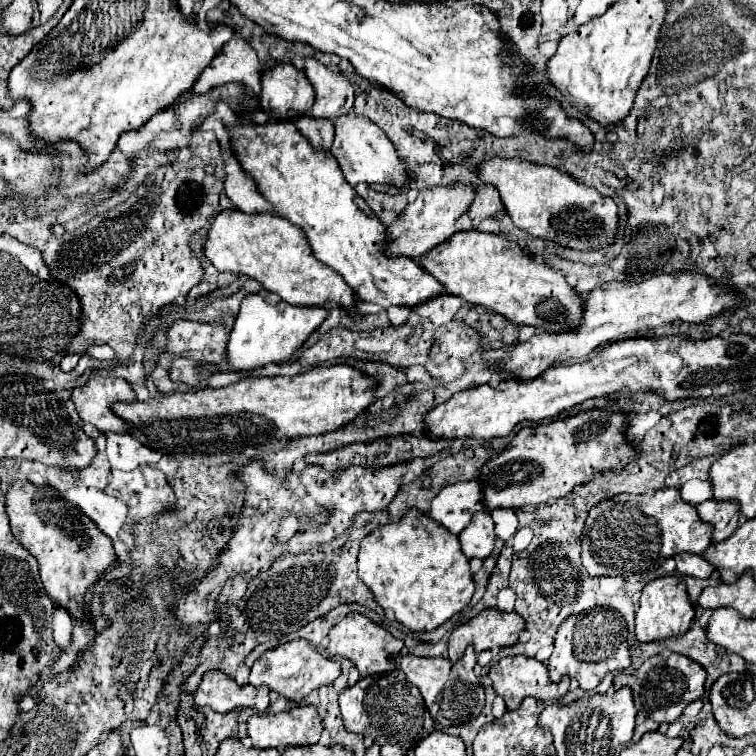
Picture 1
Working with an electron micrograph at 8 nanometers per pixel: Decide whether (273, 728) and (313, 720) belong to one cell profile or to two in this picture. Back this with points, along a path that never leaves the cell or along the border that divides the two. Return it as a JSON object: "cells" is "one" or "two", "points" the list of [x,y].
{"cells":"one","points":[[293,722]]}

